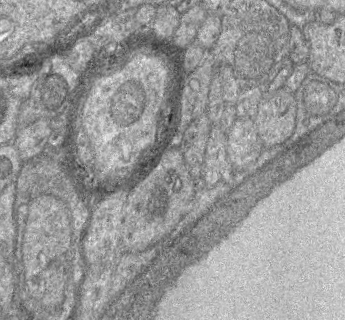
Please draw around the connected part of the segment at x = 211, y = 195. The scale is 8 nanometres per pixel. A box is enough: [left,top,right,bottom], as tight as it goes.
[153,182,230,247]

